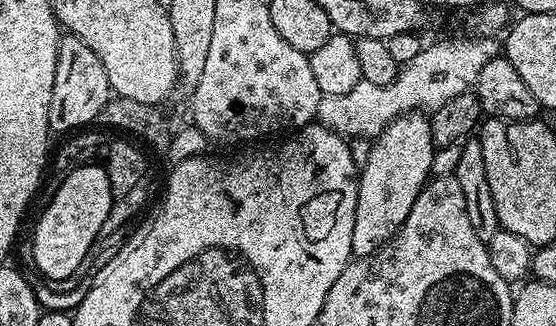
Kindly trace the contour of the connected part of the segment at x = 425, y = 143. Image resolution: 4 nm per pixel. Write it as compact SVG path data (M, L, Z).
M409 113L375 136L368 161L358 175L360 196L356 202L356 224L352 238L352 254L357 259L372 255L383 247L410 217L418 193L432 175L432 162L437 146L432 141L432 121L427 114Z

